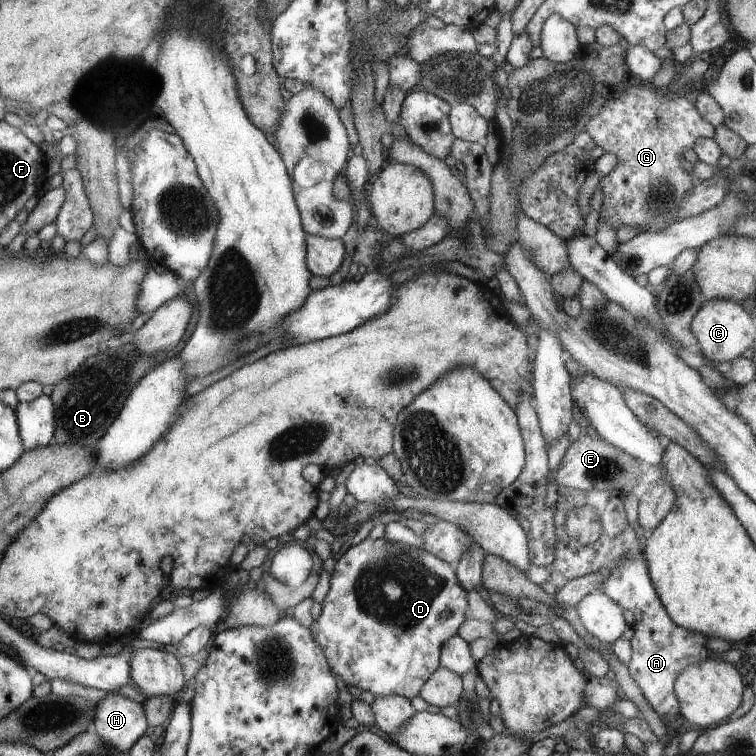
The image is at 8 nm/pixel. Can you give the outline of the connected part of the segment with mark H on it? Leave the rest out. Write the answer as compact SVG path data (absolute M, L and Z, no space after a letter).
M108 693L98 702L92 726L108 748L129 754L149 727L145 706L122 694Z

